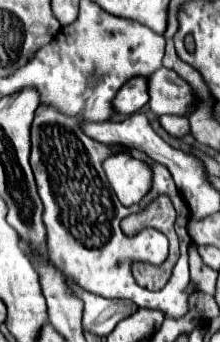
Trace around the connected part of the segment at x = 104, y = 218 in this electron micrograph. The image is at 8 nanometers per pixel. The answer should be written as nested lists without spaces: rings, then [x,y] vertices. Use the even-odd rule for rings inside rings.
[[[39,105],[39,109],[35,111],[35,119],[31,123],[31,167],[37,179],[39,197],[45,207],[43,223],[47,227],[47,249],[51,253],[51,259],[55,261],[57,267],[61,267],[65,275],[73,277],[77,285],[95,295],[109,299],[129,299],[139,307],[161,309],[167,317],[185,315],[185,311],[189,311],[187,295],[183,295],[183,289],[189,283],[187,247],[191,239],[185,229],[189,209],[185,207],[185,201],[179,189],[175,187],[171,173],[167,171],[165,165],[151,161],[145,153],[137,149],[129,151],[133,157],[147,159],[151,163],[153,189],[149,195],[153,197],[167,195],[171,199],[177,211],[175,231],[181,241],[181,257],[173,269],[169,283],[161,291],[147,291],[135,283],[131,275],[131,263],[137,259],[165,259],[167,237],[155,229],[143,229],[139,235],[131,239],[121,233],[119,229],[121,219],[133,213],[141,213],[141,209],[137,205],[123,207],[119,199],[113,195],[113,189],[109,187],[105,173],[101,169],[103,159],[107,159],[111,151],[107,145],[93,143],[93,139],[89,139],[87,135],[81,135],[81,131],[77,131],[77,123],[83,123],[83,119],[69,119],[49,105]]]

